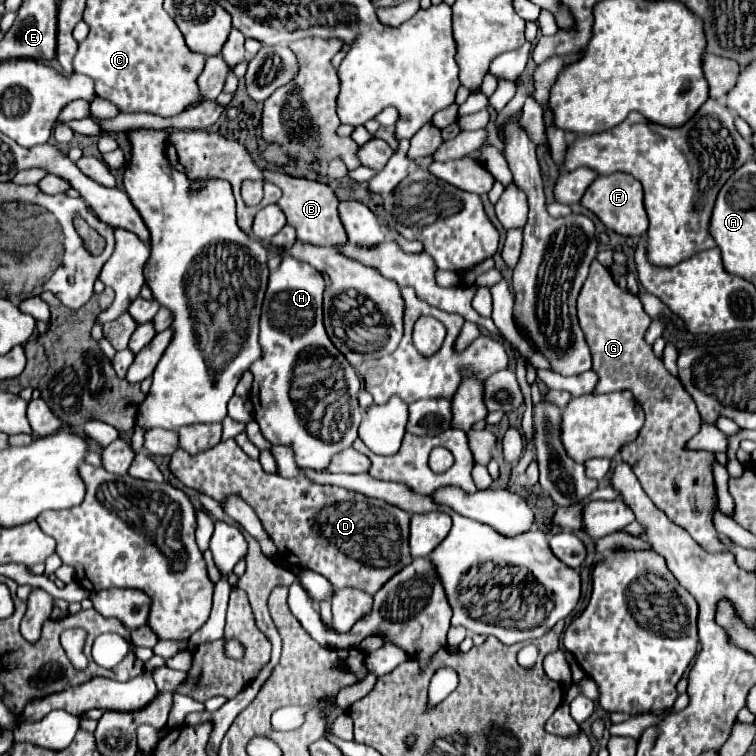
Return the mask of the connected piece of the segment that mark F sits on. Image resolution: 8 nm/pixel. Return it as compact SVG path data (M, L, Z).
M613 172L607 176L597 176L593 180L593 184L587 188L587 192L583 194L581 206L585 206L587 210L591 210L609 230L623 234L623 236L641 236L647 226L647 212L643 208L643 188L641 182L637 178L633 178L631 174L625 172Z

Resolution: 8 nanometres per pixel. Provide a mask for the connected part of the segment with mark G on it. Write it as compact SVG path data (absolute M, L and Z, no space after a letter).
M595 260L579 292L577 314L591 348L593 372L599 376L593 394L629 390L645 412L645 426L633 442L621 446L621 458L631 464L651 502L661 508L671 522L685 528L705 552L727 552L729 548L717 538L713 524L717 510L713 478L715 452L687 448L687 442L699 432L699 412L679 378L667 372L661 358L657 358L653 348L645 342L651 316L643 310L641 300L623 292L613 276L609 276L609 268Z

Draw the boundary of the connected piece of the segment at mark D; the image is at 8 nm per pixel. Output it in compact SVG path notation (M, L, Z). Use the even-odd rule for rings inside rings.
M235 440L219 442L217 446L199 452L199 454L187 454L185 450L177 450L171 456L171 472L189 488L203 492L215 500L223 500L227 494L237 494L243 498L259 516L265 532L277 546L277 554L287 564L307 566L315 570L317 574L323 574L331 580L335 588L359 588L367 594L373 594L373 590L379 590L391 574L399 572L407 562L411 562L409 554L409 514L401 510L399 506L393 506L385 500L369 498L339 486L321 486L313 484L311 480L297 476L293 480L285 480L279 474L267 474L261 470L259 460L249 458Z

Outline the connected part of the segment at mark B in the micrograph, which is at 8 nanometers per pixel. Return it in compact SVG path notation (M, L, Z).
M263 170L263 176L267 182L273 182L283 190L283 196L279 198L277 204L283 210L287 224L297 230L297 238L301 242L319 244L319 246L335 246L335 244L347 242L343 224L337 214L339 200L327 184L307 180L307 178L295 178L295 176L283 174L283 172L275 172L275 170Z

